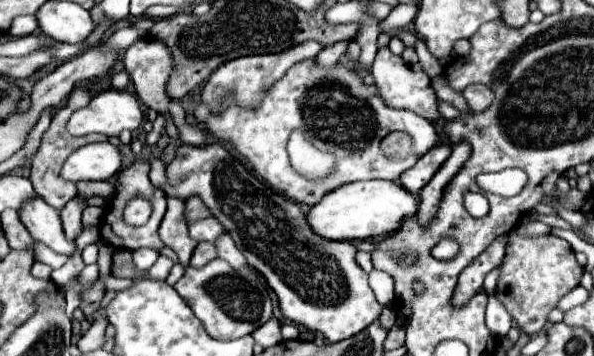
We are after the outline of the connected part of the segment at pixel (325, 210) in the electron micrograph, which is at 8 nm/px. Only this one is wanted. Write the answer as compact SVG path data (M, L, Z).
M355 181L345 183L329 191L319 203L311 205L307 211L307 223L317 235L331 241L353 241L353 239L373 239L397 231L407 217L417 213L417 195L405 191L395 181Z

